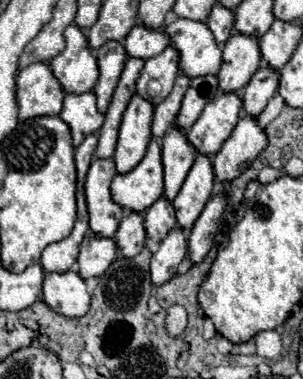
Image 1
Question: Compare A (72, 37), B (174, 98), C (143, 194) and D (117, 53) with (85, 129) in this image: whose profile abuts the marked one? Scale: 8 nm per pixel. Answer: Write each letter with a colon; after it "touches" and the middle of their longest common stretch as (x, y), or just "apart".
A: touches (78, 94)
B: apart
C: apart
D: touches (95, 104)

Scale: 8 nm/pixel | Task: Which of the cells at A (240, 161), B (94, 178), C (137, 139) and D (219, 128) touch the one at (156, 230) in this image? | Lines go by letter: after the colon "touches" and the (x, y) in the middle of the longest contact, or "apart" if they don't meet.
A: apart
B: apart
C: apart
D: apart

